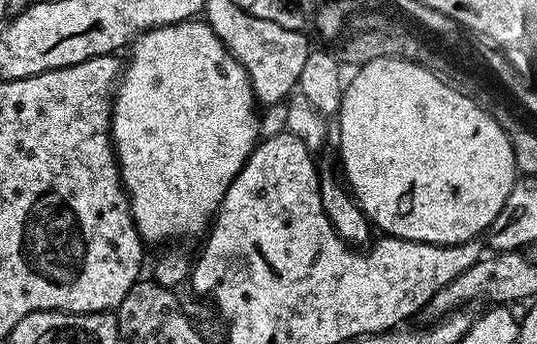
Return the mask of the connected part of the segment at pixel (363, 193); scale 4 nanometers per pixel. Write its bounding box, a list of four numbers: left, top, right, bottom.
[339,56,519,244]

